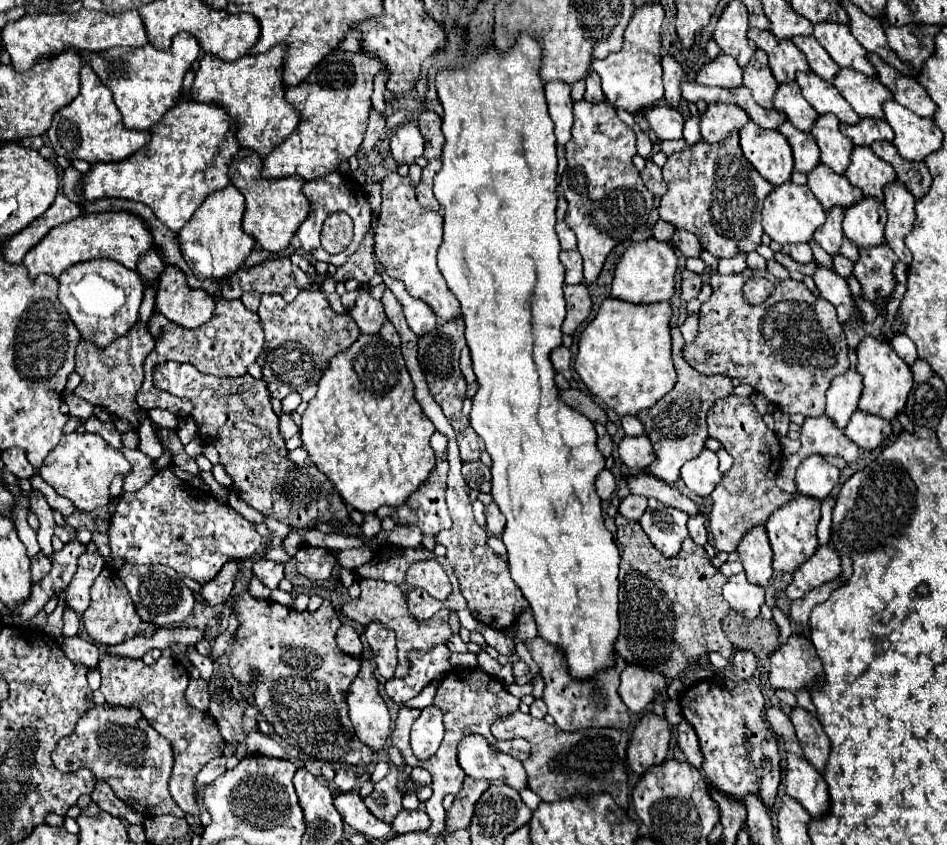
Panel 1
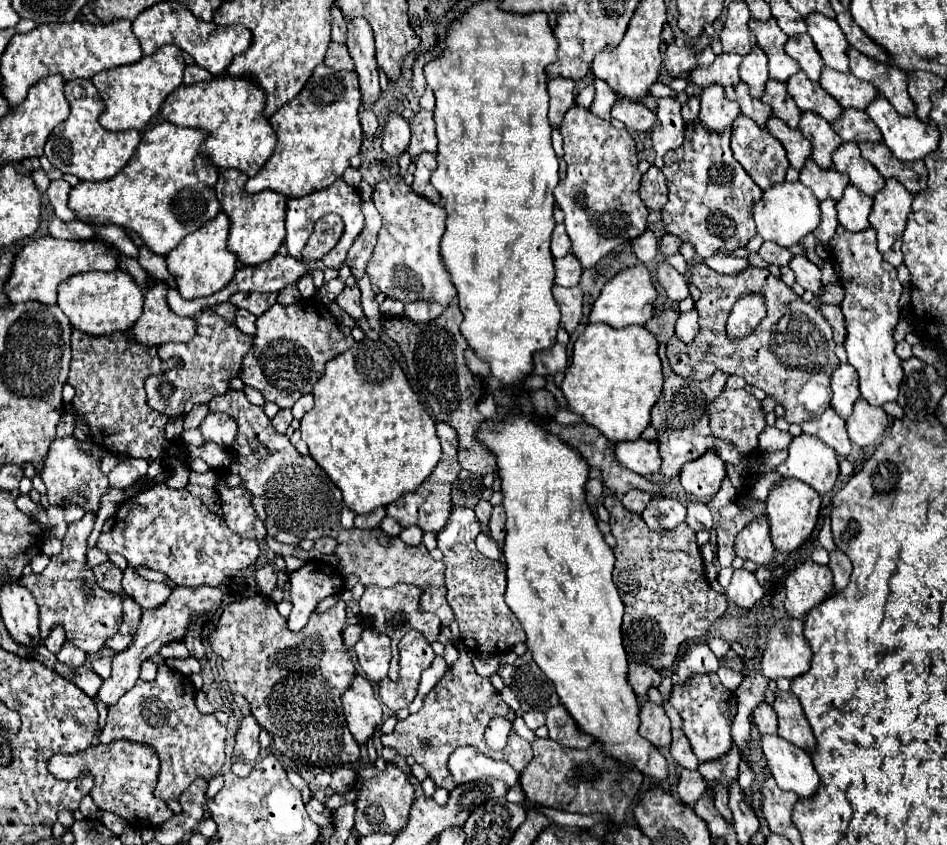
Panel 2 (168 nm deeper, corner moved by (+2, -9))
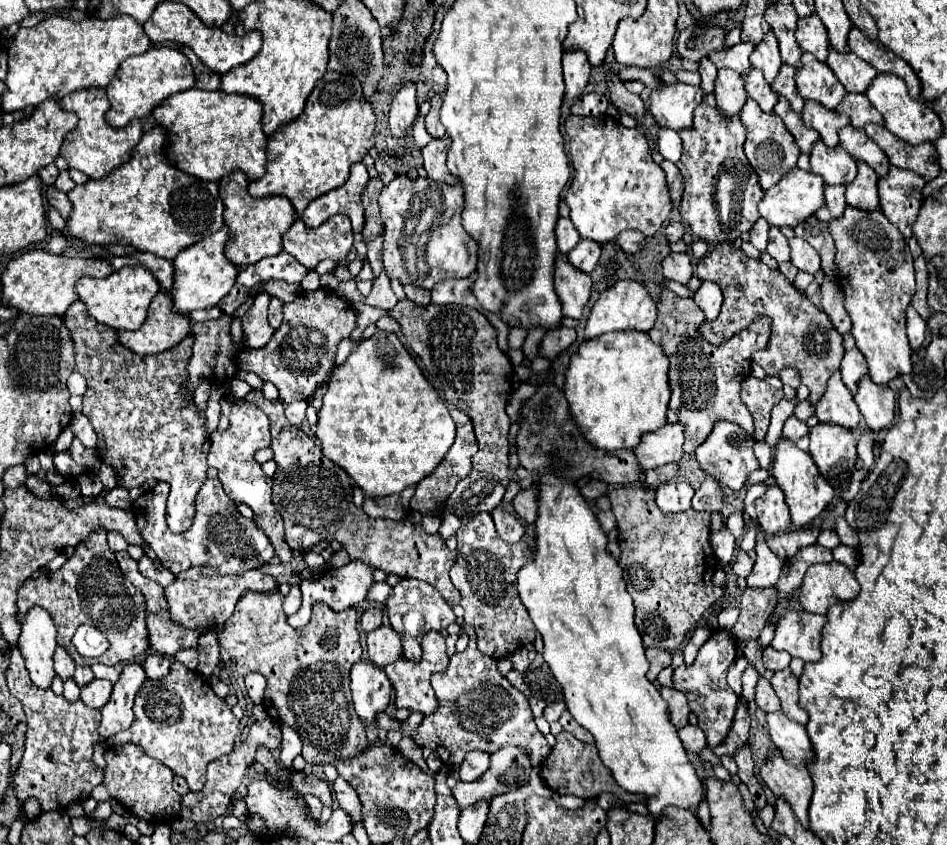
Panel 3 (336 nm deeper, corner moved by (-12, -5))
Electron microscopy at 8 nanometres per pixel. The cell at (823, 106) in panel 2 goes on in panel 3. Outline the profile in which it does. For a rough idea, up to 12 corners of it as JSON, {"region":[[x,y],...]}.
{"region":[[809,52],[795,74],[799,94],[829,110],[845,96],[825,62]]}

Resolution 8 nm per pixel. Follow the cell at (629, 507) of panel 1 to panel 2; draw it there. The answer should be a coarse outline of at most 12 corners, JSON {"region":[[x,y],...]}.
{"region":[[631,490],[621,504],[629,512],[643,512],[651,496]]}

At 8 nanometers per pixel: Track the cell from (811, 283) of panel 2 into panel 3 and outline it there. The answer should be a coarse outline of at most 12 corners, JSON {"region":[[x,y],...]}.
{"region":[[791,238],[791,264],[815,274],[819,254],[809,242]]}

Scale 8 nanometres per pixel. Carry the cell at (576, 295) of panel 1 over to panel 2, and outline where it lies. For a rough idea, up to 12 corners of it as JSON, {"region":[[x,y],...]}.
{"region":[[555,286],[561,328],[571,334],[583,320],[583,292]]}

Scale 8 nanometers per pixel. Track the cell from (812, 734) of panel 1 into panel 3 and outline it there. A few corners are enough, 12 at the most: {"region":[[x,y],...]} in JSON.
{"region":[[789,668],[777,670],[771,686],[783,712],[807,724],[799,708],[799,680]]}

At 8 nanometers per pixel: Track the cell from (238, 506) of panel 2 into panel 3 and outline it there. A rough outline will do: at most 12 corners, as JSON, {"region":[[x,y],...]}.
{"region":[[221,400],[227,430],[211,434],[209,467],[227,496],[255,512],[281,562],[291,560],[271,478],[255,452],[271,444],[257,404]]}

